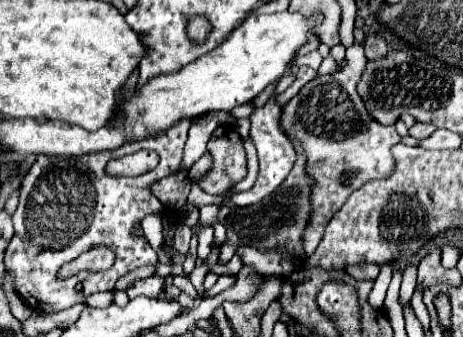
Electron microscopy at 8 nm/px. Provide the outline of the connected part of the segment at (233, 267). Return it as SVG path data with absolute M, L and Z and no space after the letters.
M235 254L232 259L225 265L220 265L219 263L214 264L211 267L210 272L220 275L236 275L242 268L243 263L241 259Z

